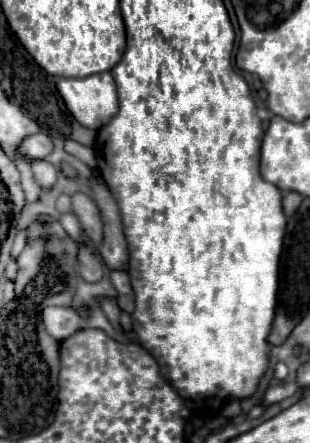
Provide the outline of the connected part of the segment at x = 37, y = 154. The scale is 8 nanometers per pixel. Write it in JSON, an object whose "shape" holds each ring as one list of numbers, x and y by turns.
{"shape":[[35,133,23,141,23,153,27,159,43,159,53,151,53,143,45,133]]}

